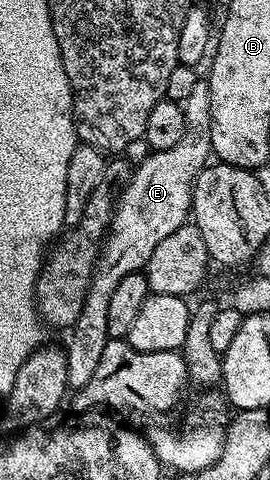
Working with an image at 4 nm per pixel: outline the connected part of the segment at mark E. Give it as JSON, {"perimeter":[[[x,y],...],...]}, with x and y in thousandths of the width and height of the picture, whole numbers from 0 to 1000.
{"perimeter":[[[737,160],[719,183],[696,194],[696,202],[674,208],[674,225],[685,240],[685,277],[667,285],[652,302],[630,310],[567,315],[533,338],[500,346],[467,385],[448,392],[426,417],[407,469],[396,475],[393,496],[370,515],[370,529],[356,550],[356,563],[337,573],[326,610],[315,615],[315,635],[296,648],[285,669],[259,683],[256,706],[237,717],[237,733],[248,748],[248,794],[256,808],[289,813],[341,790],[356,777],[359,754],[385,735],[385,721],[407,704],[400,694],[400,633],[415,608],[456,583],[459,573],[489,565],[530,563],[563,525],[607,502],[619,490],[644,485],[652,477],[685,471],[700,458],[711,431],[711,402],[722,373],[781,333],[781,185],[767,163]]]}

